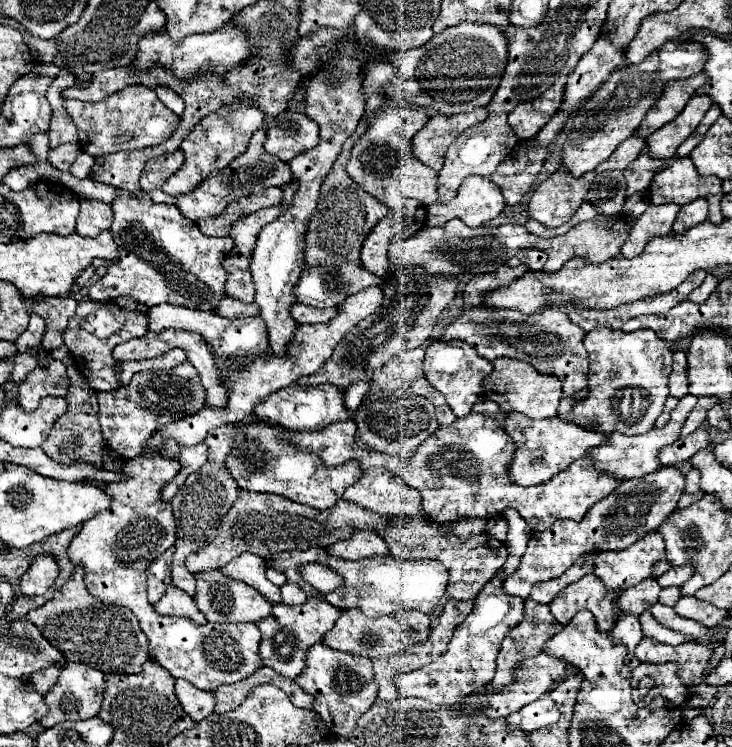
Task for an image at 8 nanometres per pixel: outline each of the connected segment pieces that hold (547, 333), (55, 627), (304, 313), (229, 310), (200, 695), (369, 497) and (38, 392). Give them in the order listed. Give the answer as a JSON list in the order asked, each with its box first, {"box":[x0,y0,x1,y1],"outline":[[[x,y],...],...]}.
[{"box":[442,306,588,398],"outline":[[[472,306],[472,308],[466,308],[462,312],[462,316],[454,318],[452,324],[444,326],[442,340],[464,340],[464,342],[472,344],[472,348],[476,348],[476,352],[480,352],[480,356],[484,356],[490,362],[496,358],[514,358],[514,360],[518,358],[522,362],[528,362],[540,374],[556,376],[562,382],[562,390],[566,396],[584,398],[584,394],[588,394],[588,384],[586,384],[588,354],[586,354],[586,348],[582,344],[584,334],[586,332],[582,328],[572,324],[570,318],[562,310],[556,310],[556,308],[546,308],[546,312],[540,312],[536,316],[524,316],[522,312],[512,312],[512,310],[492,312],[490,308],[484,308],[484,306]]]},{"box":[28,566,148,674],"outline":[[[76,566],[72,580],[56,592],[56,598],[28,612],[28,620],[70,662],[84,662],[108,674],[138,674],[148,656],[148,638],[140,632],[136,616],[122,606],[104,604],[84,586],[84,568]]]},{"box":[290,302,336,324],"outline":[[[296,302],[292,304],[290,314],[298,324],[316,324],[316,322],[330,320],[336,314],[336,308],[312,308],[312,306]]]},{"box":[216,296,260,318],"outline":[[[226,296],[220,302],[220,308],[216,308],[216,314],[224,316],[224,318],[246,318],[246,316],[260,316],[260,308],[254,302],[252,304],[244,304],[242,300]]]},{"box":[176,680,216,722],"outline":[[[176,680],[176,696],[178,696],[182,708],[188,712],[188,716],[194,722],[200,722],[208,714],[214,712],[216,698],[212,696],[212,692],[198,690],[196,686],[188,684],[186,680]]]},{"box":[344,468,422,516],"outline":[[[370,468],[344,492],[344,500],[356,502],[380,516],[422,516],[420,494],[390,470]]]},{"box":[18,360,70,412],"outline":[[[50,360],[44,366],[34,368],[26,374],[24,382],[18,386],[18,402],[24,412],[38,408],[40,398],[60,396],[66,398],[70,388],[67,368],[60,360]]]}]

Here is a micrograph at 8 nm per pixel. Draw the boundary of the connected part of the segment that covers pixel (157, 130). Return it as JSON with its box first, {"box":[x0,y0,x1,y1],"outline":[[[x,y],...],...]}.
{"box":[64,86,178,158],"outline":[[[128,86],[96,104],[66,98],[64,108],[78,128],[80,150],[94,158],[114,154],[118,150],[142,150],[162,144],[178,128],[178,116],[172,114],[158,100],[156,92],[146,86]]]}

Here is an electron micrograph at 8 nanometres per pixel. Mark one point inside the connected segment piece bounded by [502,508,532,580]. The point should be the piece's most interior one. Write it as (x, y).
(519, 534)

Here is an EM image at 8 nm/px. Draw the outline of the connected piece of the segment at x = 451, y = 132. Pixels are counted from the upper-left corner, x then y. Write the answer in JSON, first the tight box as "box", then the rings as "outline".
{"box":[412,108,488,170],"outline":[[[476,108],[470,114],[454,114],[454,116],[436,114],[426,122],[422,130],[416,132],[412,140],[412,154],[422,164],[440,170],[444,164],[444,152],[448,144],[452,144],[452,140],[456,140],[456,136],[460,136],[464,128],[482,122],[484,116],[488,116],[486,108]]]}

